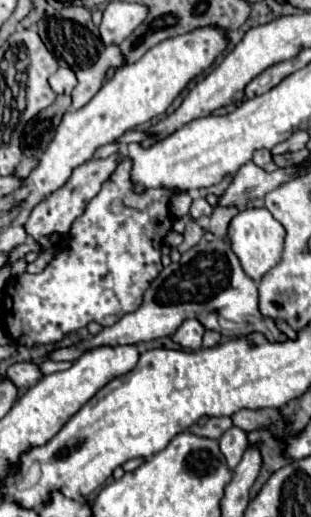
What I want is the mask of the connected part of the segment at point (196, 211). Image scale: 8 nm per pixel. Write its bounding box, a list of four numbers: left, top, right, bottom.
[189,197,213,219]

